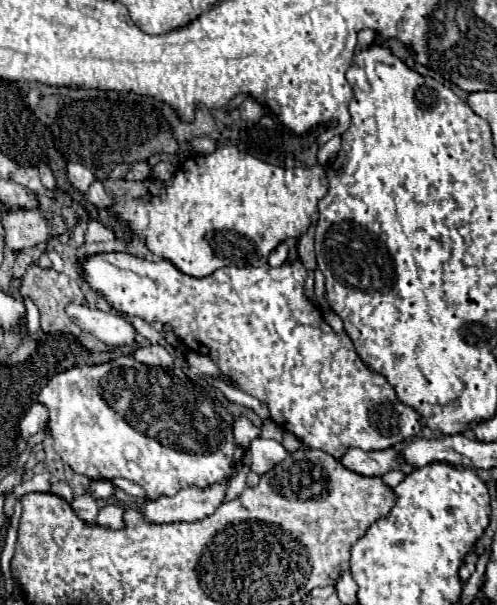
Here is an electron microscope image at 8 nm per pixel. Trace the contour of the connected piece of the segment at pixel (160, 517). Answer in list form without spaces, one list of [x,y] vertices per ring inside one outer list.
[[[229,481],[211,485],[207,489],[185,487],[173,497],[161,495],[157,499],[145,499],[139,507],[139,513],[149,523],[179,523],[179,521],[197,521],[211,515],[225,497]]]

